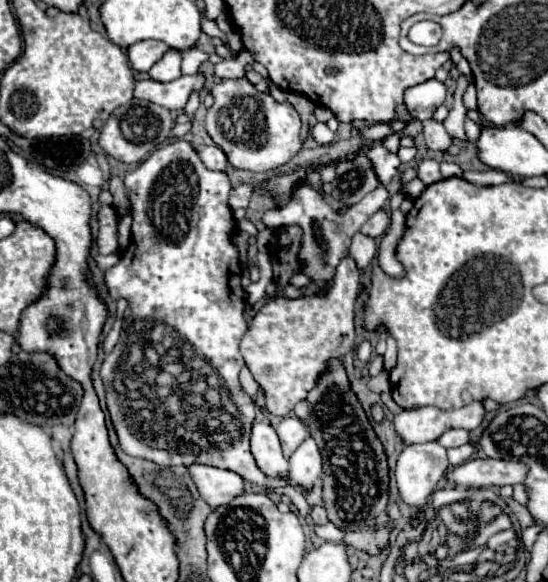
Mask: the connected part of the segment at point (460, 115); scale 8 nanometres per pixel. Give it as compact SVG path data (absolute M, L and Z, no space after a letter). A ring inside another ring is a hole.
M460 74L458 78L458 84L456 84L456 92L454 92L454 106L448 114L448 118L444 120L444 128L446 132L452 136L452 138L460 138L460 140L468 140L466 138L466 132L464 132L464 120L466 120L466 106L462 102L462 96L468 88L468 80L464 74Z

